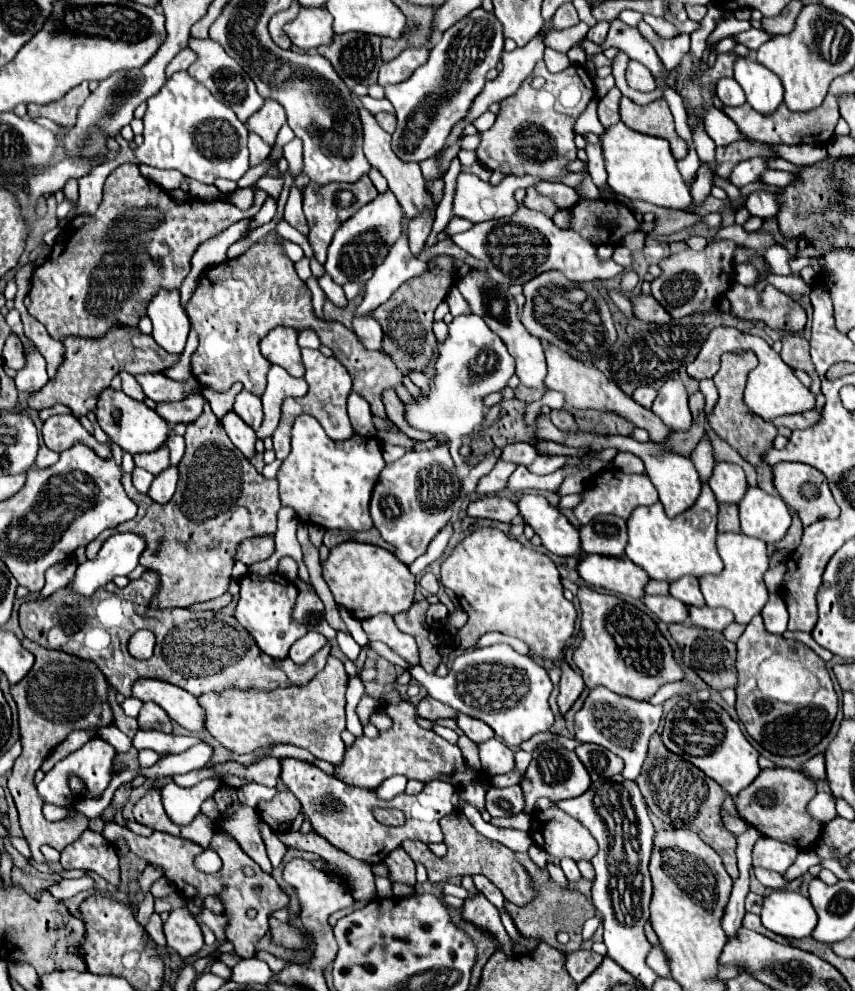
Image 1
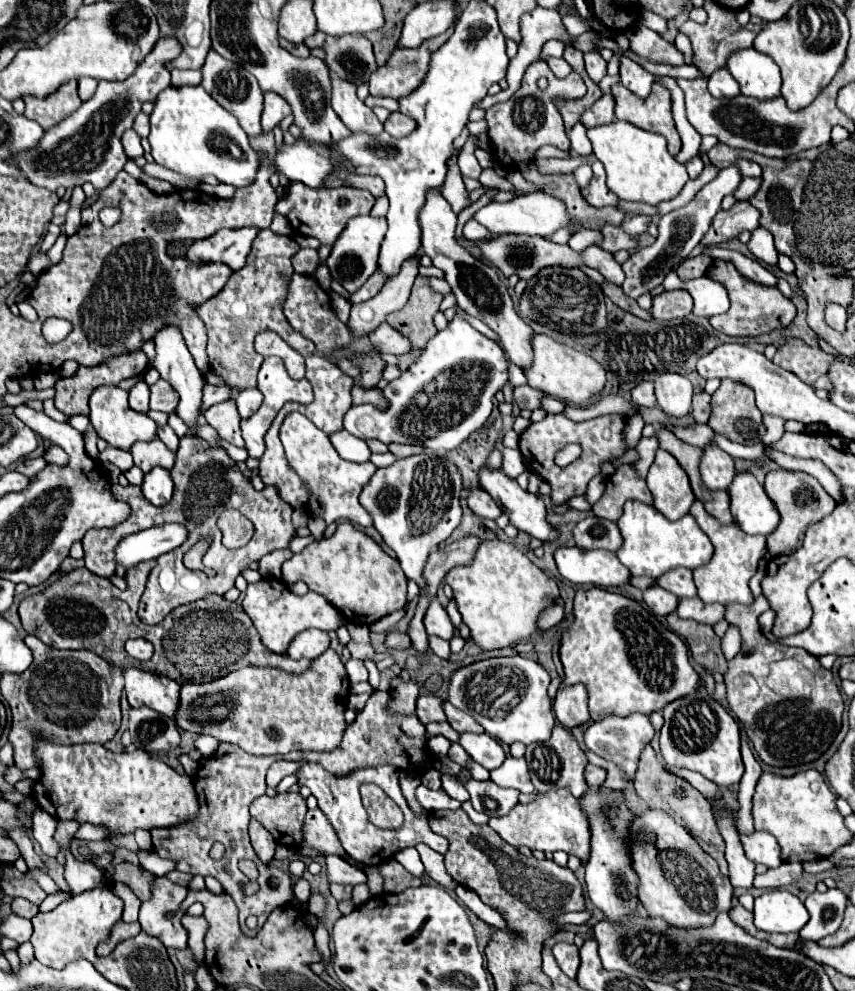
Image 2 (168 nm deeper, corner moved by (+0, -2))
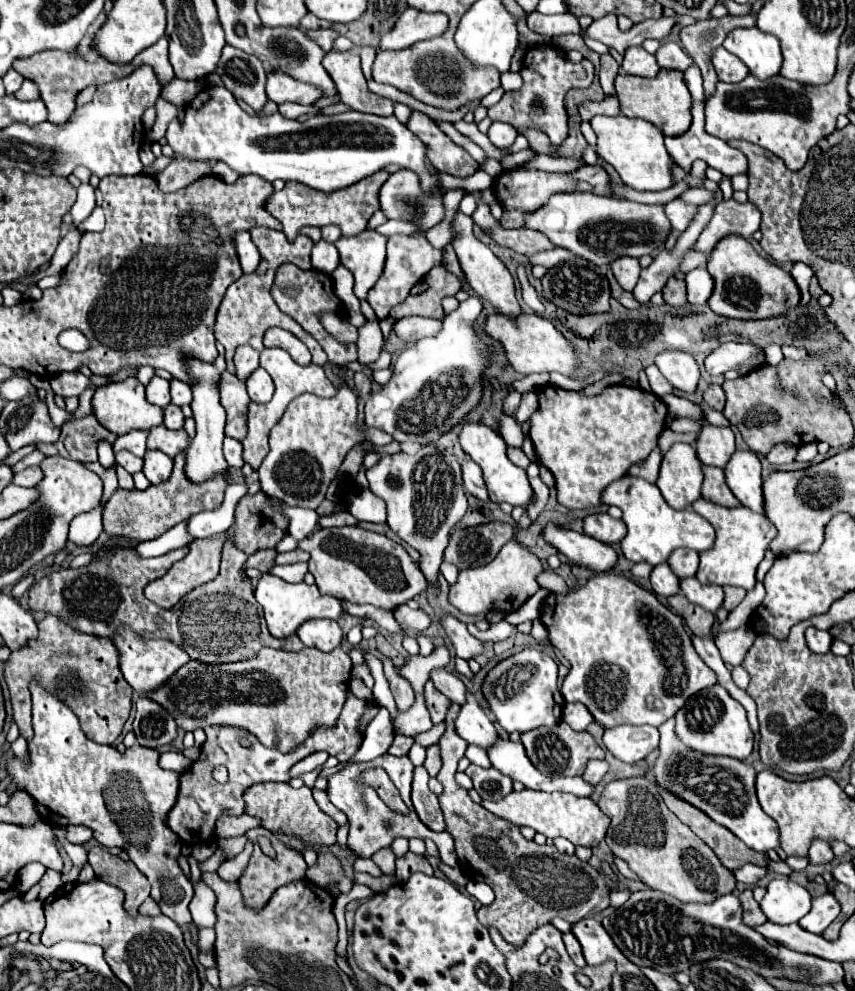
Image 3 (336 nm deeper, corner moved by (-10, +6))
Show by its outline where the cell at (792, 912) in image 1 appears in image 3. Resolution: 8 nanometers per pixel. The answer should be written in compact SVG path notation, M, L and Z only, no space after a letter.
M776 878L768 884L760 906L770 922L792 924L810 910L810 894L806 888L788 878Z

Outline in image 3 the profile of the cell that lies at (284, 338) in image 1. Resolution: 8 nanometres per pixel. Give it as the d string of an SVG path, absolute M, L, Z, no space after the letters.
M270 328L270 330L266 330L266 334L264 334L264 346L266 348L272 348L272 346L284 348L294 358L294 362L298 362L302 366L308 366L312 362L310 350L294 334L290 334L290 332L282 330L282 328Z

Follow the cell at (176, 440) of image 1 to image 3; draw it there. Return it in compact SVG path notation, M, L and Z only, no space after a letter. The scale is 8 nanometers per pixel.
M168 404L164 410L164 426L170 430L180 430L184 426L184 414L178 406Z

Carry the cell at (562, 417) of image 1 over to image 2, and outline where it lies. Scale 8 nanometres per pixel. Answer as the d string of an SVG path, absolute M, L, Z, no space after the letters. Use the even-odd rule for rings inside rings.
M546 414L546 418L542 422L532 422L520 434L520 452L524 456L526 468L550 484L552 504L562 506L572 496L586 494L588 482L602 472L604 462L616 460L626 454L626 444L624 444L624 436L622 436L624 426L626 426L626 418L622 414L606 414L606 416L586 420L586 422L572 422L564 414ZM570 442L576 442L582 446L582 456L572 462L570 466L560 468L554 464L554 454Z

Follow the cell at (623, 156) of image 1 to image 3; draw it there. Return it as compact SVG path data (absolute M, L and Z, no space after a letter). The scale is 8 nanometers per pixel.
M624 114L618 116L594 116L590 120L598 144L596 152L616 168L622 182L634 190L668 190L674 186L672 166L674 160L664 146L664 134L660 128L642 118L628 118Z

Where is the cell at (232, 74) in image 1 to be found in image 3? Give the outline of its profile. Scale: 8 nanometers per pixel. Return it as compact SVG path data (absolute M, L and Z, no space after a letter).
M226 46L222 50L222 58L218 62L216 72L220 74L224 86L256 112L268 102L266 98L266 70L262 62L234 46Z

